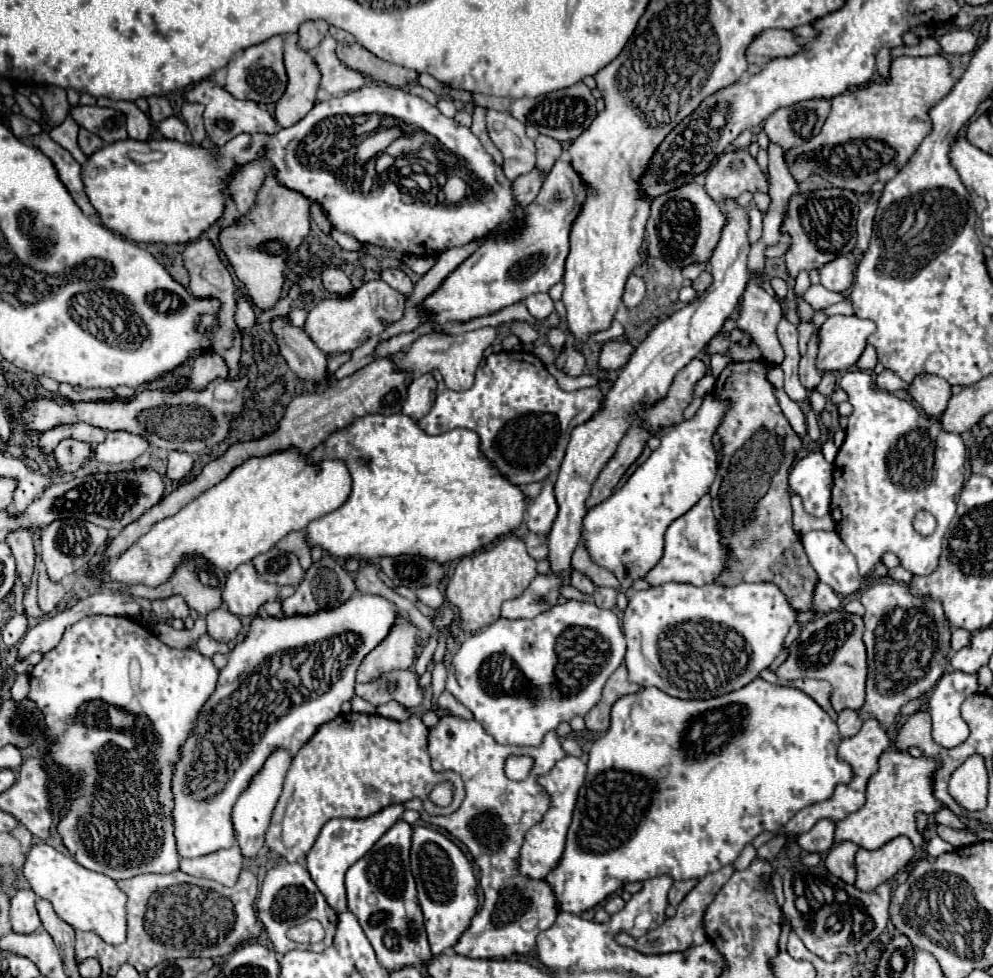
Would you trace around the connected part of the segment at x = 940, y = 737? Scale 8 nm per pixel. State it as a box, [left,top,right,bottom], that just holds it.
[929,671,977,747]

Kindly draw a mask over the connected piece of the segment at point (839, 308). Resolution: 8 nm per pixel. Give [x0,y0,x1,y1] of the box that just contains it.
[823,301,853,315]

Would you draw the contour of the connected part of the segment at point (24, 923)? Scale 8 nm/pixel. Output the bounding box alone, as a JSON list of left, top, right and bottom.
[9,889,41,933]

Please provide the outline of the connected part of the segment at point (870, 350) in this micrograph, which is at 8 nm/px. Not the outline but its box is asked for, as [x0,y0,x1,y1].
[857,345,877,370]

